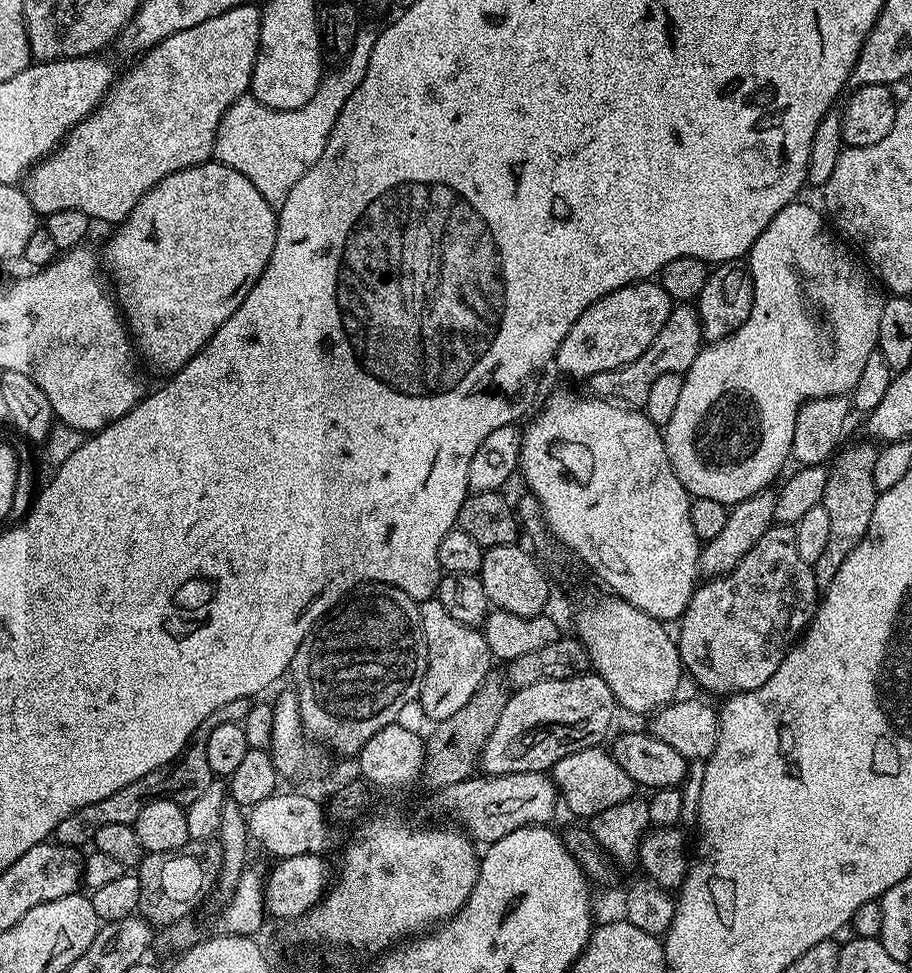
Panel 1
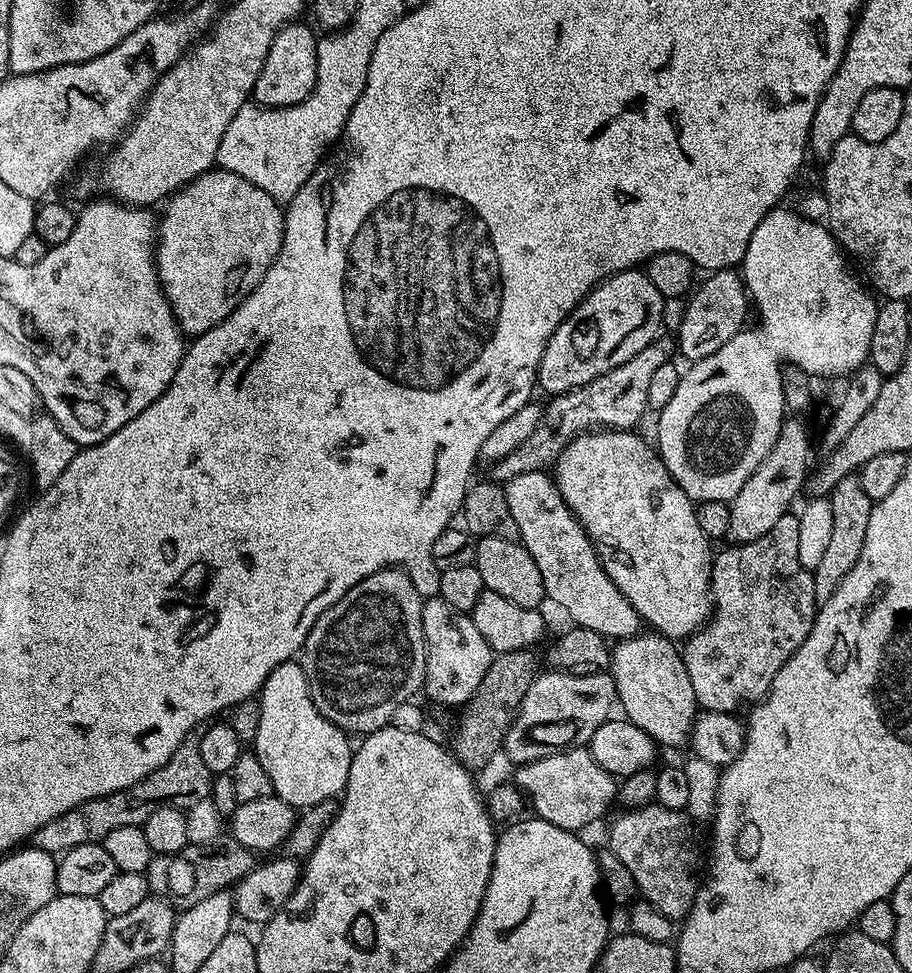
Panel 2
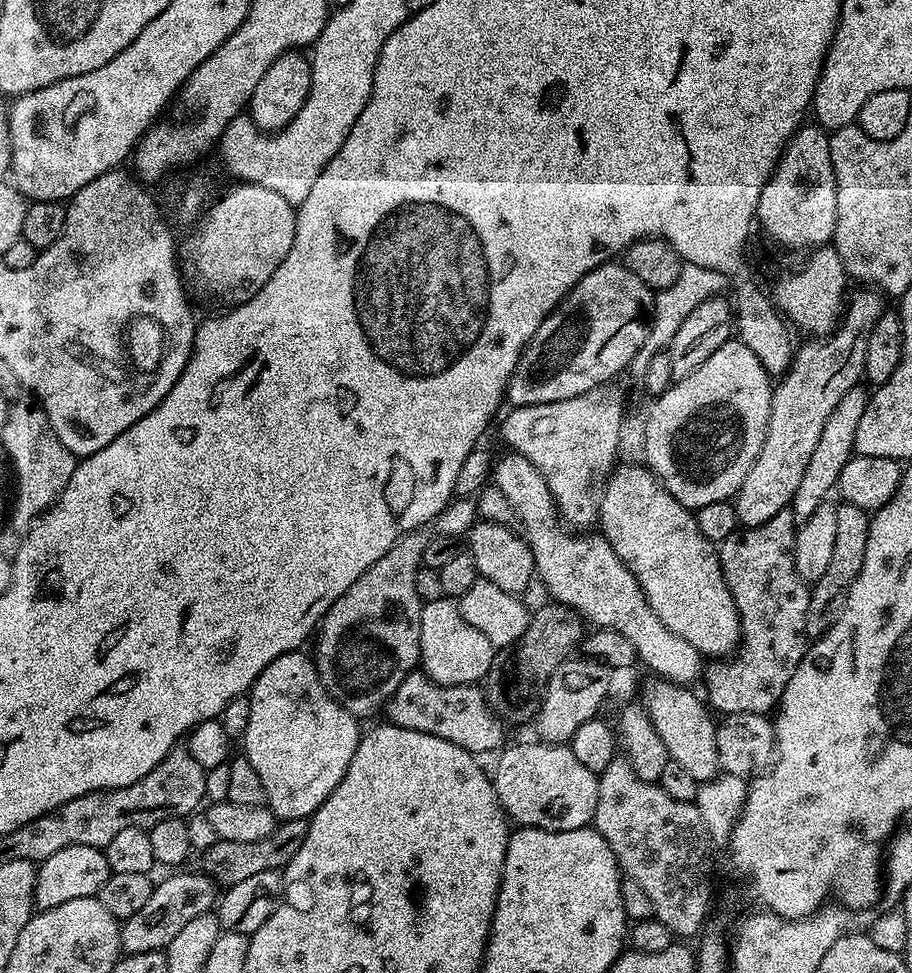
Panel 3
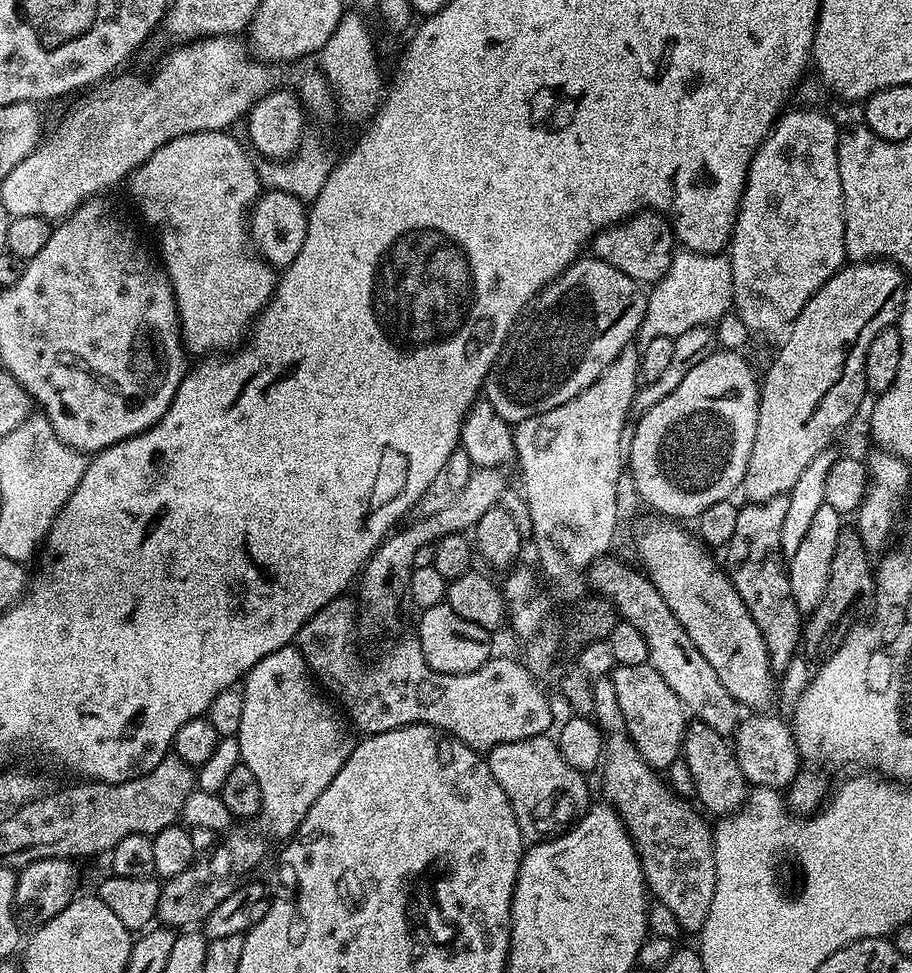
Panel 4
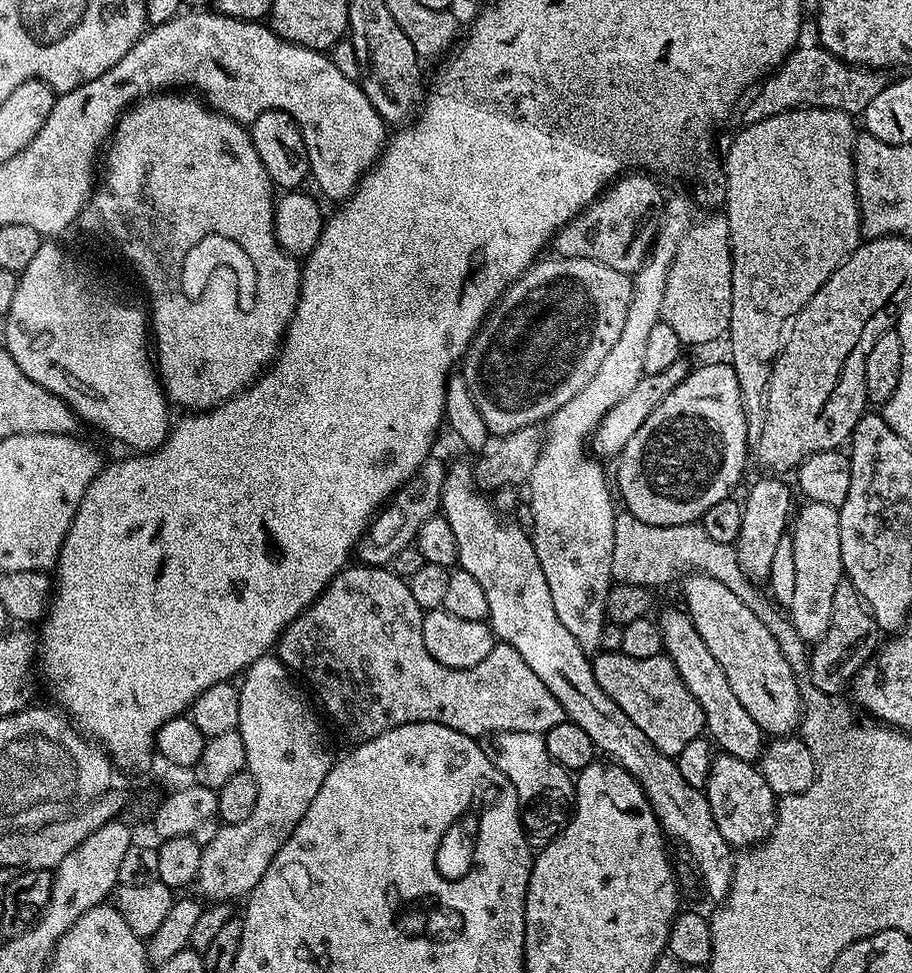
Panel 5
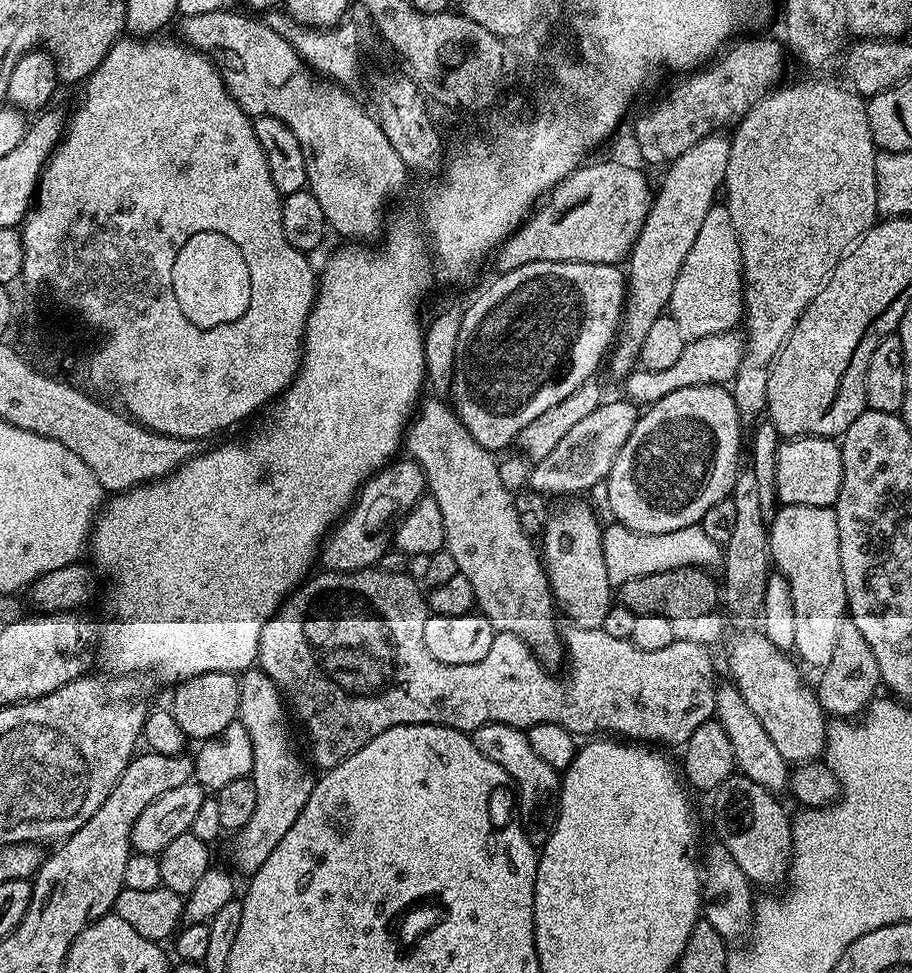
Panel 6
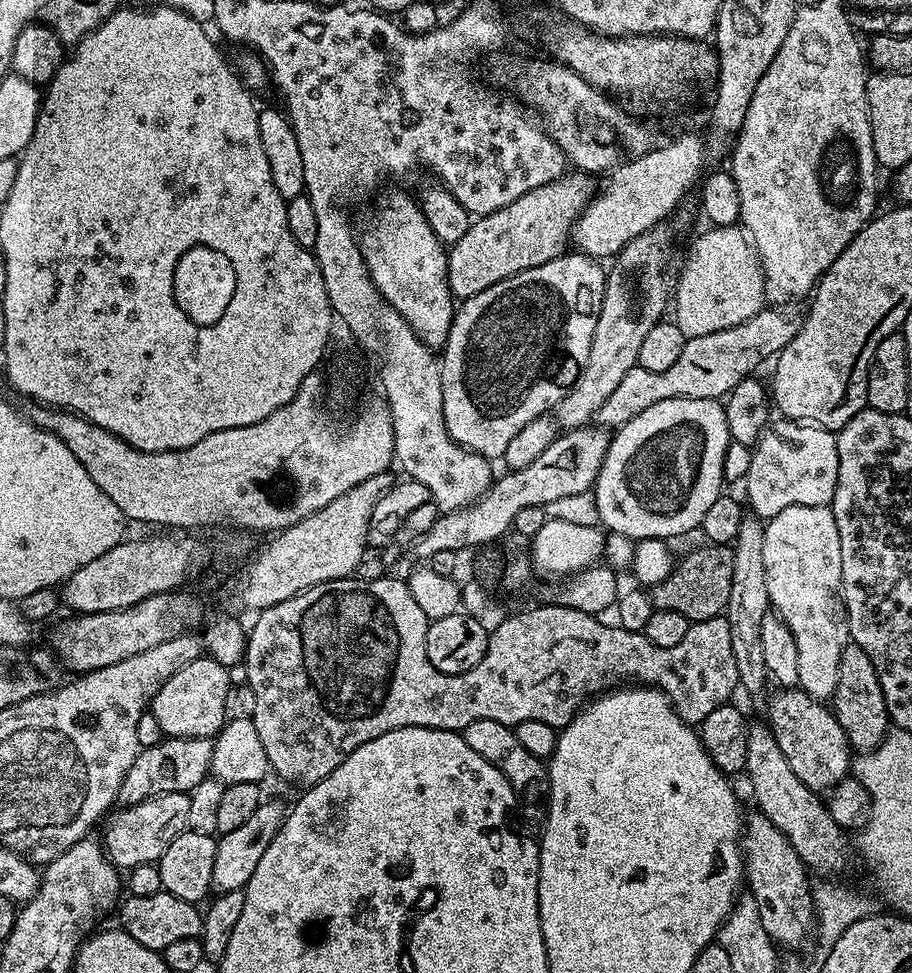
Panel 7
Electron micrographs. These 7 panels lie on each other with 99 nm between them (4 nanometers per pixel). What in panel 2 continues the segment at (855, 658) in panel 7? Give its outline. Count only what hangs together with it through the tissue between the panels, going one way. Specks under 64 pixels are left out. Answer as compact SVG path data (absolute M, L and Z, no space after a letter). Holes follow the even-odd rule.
M853 474L842 478L838 486L830 494L830 510L834 510L834 527L832 537L818 566L812 572L814 578L814 590L817 601L823 602L838 590L842 578L854 570L854 562L862 554L862 542L866 542L866 525L870 523L870 514L874 501L862 490L862 482L859 475Z

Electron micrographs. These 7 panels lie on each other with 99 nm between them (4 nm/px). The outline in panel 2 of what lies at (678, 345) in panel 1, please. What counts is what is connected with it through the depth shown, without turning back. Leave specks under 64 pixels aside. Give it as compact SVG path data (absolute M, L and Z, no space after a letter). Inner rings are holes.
M664 336L656 337L650 346L640 350L628 362L616 366L614 370L607 371L606 374L599 375L593 381L584 383L572 391L553 395L549 399L551 401L543 405L540 423L534 428L534 433L505 458L495 461L489 467L492 469L486 474L487 479L505 485L509 480L523 473L545 471L553 467L568 442L575 435L589 431L591 426L617 431L635 429L644 412L647 413L649 409L647 393L654 371L671 361L674 356L673 341L671 344L665 338Z

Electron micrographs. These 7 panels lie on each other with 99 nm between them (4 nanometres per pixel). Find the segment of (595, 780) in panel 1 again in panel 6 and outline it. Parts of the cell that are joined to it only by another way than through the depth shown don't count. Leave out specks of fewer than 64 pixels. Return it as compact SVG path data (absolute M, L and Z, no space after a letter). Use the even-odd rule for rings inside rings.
M487 724L478 726L470 735L474 746L478 746L478 750L486 754L490 762L502 766L502 770L510 774L515 791L520 791L518 819L526 835L536 842L548 840L556 825L556 818L560 815L561 777L556 769L546 766L546 762L542 762L542 758L534 754L527 731L523 728L511 728L505 724Z

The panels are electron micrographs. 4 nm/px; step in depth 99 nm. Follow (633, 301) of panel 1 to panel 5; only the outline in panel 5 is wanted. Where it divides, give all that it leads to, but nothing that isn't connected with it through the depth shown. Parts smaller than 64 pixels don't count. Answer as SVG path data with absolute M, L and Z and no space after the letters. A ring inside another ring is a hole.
M541 259L533 264L502 293L481 328L476 331L475 338L468 344L468 350L464 354L462 361L464 381L474 398L474 406L478 406L478 414L482 418L482 422L486 422L489 433L495 434L497 437L505 436L507 432L513 432L519 428L525 428L528 424L539 425L541 422L547 421L548 417L554 415L559 408L566 406L566 402L570 402L570 398L574 398L574 394L578 394L578 390L582 390L582 386L586 386L586 382L590 382L590 378L594 378L594 370L598 370L598 366L602 366L602 358L606 358L606 354L610 354L610 346L614 346L614 342L618 342L618 334L622 334L622 322L626 320L626 310L630 306L630 294L632 293L629 273L619 272L593 260L551 259Z

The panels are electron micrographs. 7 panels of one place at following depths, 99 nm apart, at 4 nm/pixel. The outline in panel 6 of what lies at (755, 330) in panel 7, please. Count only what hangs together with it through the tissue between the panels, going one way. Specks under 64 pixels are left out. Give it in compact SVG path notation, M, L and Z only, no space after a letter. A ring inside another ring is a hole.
M736 330L722 334L710 334L706 338L687 341L682 355L678 357L678 362L674 362L674 366L653 372L643 370L629 372L623 381L623 384L625 383L623 395L637 406L651 406L657 404L662 398L674 394L674 390L682 390L690 386L702 386L703 384L727 385L735 380L738 366L742 362L745 351L745 337Z

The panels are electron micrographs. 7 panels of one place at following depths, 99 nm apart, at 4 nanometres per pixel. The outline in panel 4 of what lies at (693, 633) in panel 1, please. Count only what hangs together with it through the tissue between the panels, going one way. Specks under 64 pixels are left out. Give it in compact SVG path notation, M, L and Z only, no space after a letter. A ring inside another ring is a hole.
M787 495L770 498L761 504L745 503L740 508L738 522L728 547L723 549L722 552L723 567L727 571L734 590L738 590L738 598L742 598L742 602L746 602L746 610L750 610L750 618L754 618L754 622L766 642L768 661L773 673L776 674L786 671L791 666L792 659L795 658L796 652L798 656L798 649L802 644L802 614L794 602L794 594L790 590L790 578L788 577L786 561L784 555L780 552L782 525L788 513L789 503L790 498Z

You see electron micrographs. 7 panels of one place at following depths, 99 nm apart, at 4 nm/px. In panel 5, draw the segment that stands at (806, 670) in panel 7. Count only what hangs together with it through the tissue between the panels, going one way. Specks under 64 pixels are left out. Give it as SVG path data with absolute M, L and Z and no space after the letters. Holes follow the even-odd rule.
M805 503L805 508L795 513L790 524L794 548L794 602L790 609L796 632L807 642L824 637L830 626L830 609L834 590L842 582L842 538L840 537L840 513L834 506Z

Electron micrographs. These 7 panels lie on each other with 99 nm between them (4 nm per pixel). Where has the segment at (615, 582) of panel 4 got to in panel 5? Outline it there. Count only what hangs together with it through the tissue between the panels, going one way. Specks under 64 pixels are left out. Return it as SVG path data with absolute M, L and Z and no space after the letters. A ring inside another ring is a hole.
M680 607L662 613L660 620L658 619L658 631L663 651L671 658L686 690L690 690L698 706L702 706L704 726L707 735L714 741L715 747L734 758L755 761L766 743L765 733L761 732L758 722L754 722L754 718L746 714L742 702L738 702L730 682L726 682L726 674L722 666L718 666L718 658L714 658L714 654L706 650L706 642L702 642L687 611Z

